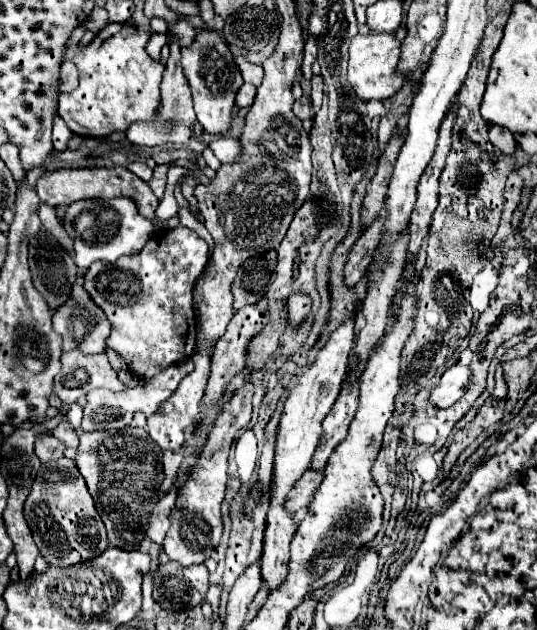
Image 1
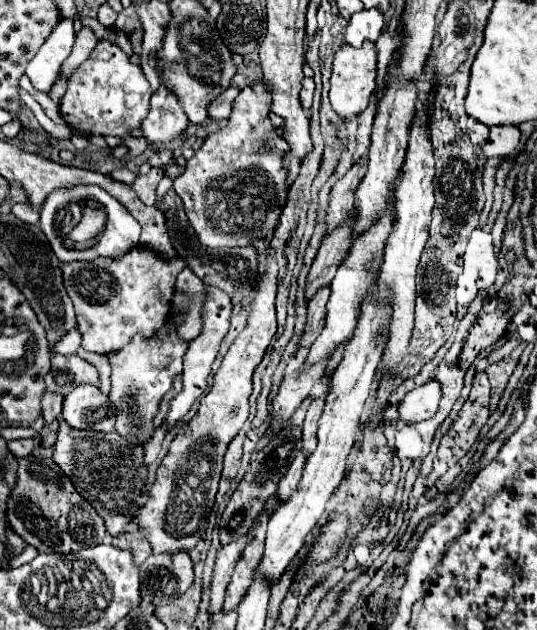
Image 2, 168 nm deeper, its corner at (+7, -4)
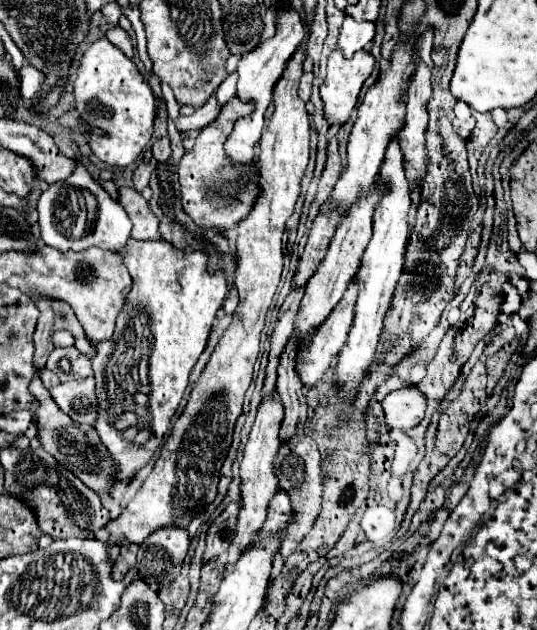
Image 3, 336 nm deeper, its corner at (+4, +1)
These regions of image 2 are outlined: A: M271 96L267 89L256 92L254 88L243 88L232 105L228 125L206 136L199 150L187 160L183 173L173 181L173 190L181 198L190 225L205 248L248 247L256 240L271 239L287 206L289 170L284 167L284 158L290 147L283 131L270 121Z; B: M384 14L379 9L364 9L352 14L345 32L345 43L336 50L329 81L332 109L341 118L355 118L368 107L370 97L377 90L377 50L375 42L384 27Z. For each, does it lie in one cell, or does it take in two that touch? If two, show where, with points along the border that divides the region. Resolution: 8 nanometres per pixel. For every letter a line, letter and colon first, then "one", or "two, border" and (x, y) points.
A: one
B: two, border (374, 42), (365, 40), (359, 46), (345, 43)

